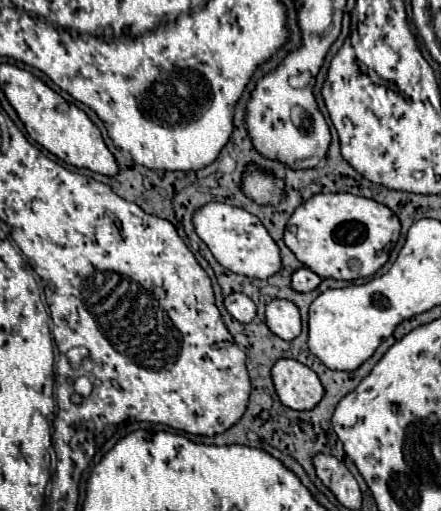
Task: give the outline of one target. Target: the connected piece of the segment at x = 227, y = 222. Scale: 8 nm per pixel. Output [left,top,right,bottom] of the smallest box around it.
[193,202,281,280]

